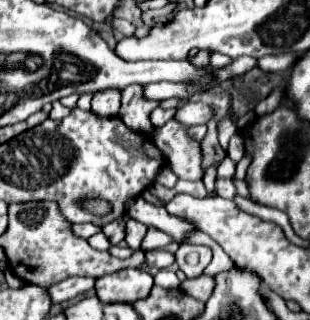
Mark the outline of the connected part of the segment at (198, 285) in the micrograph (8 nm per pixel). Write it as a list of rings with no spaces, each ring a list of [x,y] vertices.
[[[201,274],[199,278],[191,278],[191,280],[187,278],[185,282],[181,282],[181,290],[185,290],[185,294],[189,294],[201,302],[207,302],[207,298],[213,292],[213,286],[215,286],[215,282],[207,274]]]

